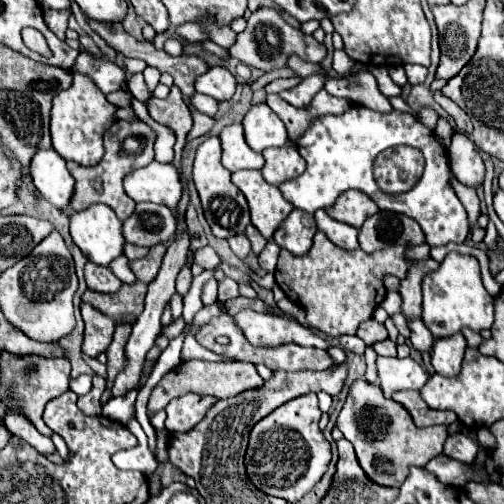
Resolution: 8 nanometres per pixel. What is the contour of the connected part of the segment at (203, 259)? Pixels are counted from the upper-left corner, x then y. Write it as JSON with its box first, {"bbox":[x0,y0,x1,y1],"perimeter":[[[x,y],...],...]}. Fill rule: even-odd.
{"bbox":[195,246,219,270],"perimeter":[[[205,246],[195,252],[195,264],[199,264],[203,270],[215,268],[215,266],[219,266],[219,256],[215,254],[215,250],[211,246]]]}

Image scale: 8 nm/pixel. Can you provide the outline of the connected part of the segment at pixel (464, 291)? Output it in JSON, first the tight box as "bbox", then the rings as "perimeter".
{"bbox":[421,252,493,340],"perimeter":[[[457,252],[447,254],[439,270],[431,272],[423,279],[422,295],[421,318],[437,340],[459,334],[463,328],[481,332],[491,328],[493,324],[493,298],[483,286],[479,262],[473,256],[463,256]]]}

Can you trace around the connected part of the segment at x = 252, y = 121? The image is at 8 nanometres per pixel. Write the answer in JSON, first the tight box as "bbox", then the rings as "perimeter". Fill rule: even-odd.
{"bbox":[243,104,289,152],"perimeter":[[[267,104],[253,106],[243,118],[243,128],[245,140],[255,152],[263,152],[273,146],[285,146],[289,142],[285,124]]]}

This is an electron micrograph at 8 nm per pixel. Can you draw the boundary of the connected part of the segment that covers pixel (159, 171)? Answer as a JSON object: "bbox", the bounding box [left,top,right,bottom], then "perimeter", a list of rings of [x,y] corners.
{"bbox":[125,162,183,208],"perimeter":[[[151,162],[125,178],[125,192],[135,202],[153,202],[175,208],[183,196],[179,170],[173,164]]]}

